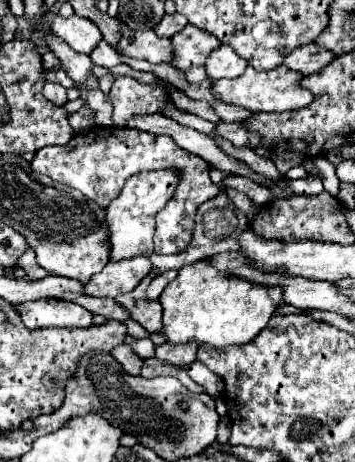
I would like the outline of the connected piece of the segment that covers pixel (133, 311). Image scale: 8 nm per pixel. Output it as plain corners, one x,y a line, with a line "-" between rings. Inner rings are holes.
150,277
142,279
142,283
126,293
126,295
120,295
116,299
116,303
120,303
124,309
128,309
130,317
134,321
138,321
148,333
156,333
162,329
162,317
160,317
160,303
158,301
148,301
146,299
146,287
150,285

